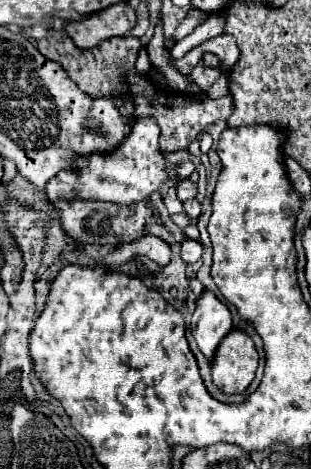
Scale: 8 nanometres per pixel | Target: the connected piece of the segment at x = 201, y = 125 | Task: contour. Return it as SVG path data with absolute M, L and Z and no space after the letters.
M47 30L41 40L35 40L35 46L45 58L59 62L83 92L91 94L93 98L113 100L117 110L121 110L123 118L157 120L161 128L161 152L185 150L205 132L209 124L215 124L219 118L229 118L233 112L233 100L227 96L219 100L209 100L199 94L179 94L155 84L147 74L139 74L135 70L135 54L141 48L141 40L135 36L107 38L105 42L99 42L93 50L81 50L75 46L75 42L65 30Z

